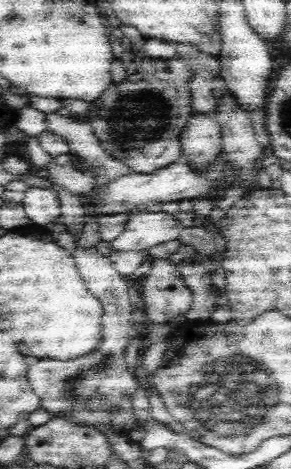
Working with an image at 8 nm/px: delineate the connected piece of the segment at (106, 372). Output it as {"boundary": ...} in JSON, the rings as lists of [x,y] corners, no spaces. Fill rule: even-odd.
{"boundary":[[[60,187],[58,193],[55,191],[57,197],[59,197],[59,203],[61,203],[61,212],[62,216],[60,221],[65,224],[66,232],[72,234],[75,240],[75,250],[74,253],[71,253],[74,261],[76,262],[79,274],[83,276],[85,281],[85,286],[93,297],[100,300],[103,304],[103,316],[102,320],[102,342],[101,346],[97,348],[97,352],[91,352],[92,354],[81,356],[77,359],[71,359],[70,361],[61,361],[61,360],[39,360],[37,358],[29,358],[29,366],[27,366],[27,379],[29,379],[30,385],[32,386],[33,392],[40,397],[40,407],[48,410],[49,412],[54,412],[54,416],[63,416],[64,414],[69,414],[71,418],[74,418],[73,422],[76,424],[76,421],[80,420],[81,424],[87,426],[105,424],[109,425],[110,421],[116,416],[118,412],[118,407],[120,406],[121,400],[128,396],[132,400],[132,394],[135,392],[137,385],[135,382],[135,375],[129,372],[127,368],[127,362],[125,359],[125,348],[129,344],[130,332],[129,320],[131,320],[131,302],[129,300],[129,286],[126,283],[126,280],[114,269],[113,262],[109,262],[109,259],[105,257],[98,249],[95,247],[83,247],[79,243],[79,238],[81,237],[81,232],[85,228],[86,223],[86,214],[85,209],[83,209],[83,199],[76,197],[67,189]],[[103,395],[105,401],[109,403],[111,410],[97,410],[94,412],[94,409],[86,408],[86,404],[90,402],[91,399],[94,399],[94,396],[100,397]]]}

